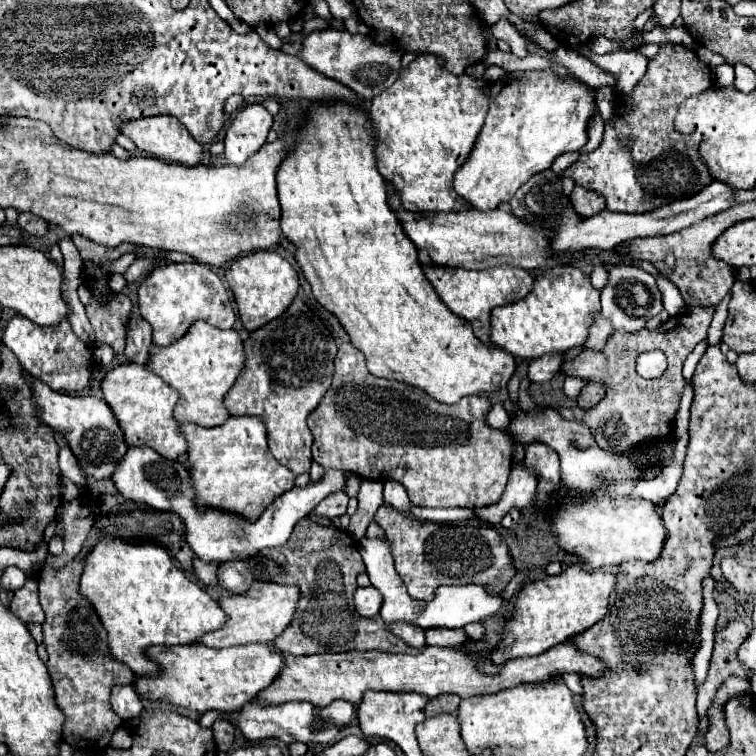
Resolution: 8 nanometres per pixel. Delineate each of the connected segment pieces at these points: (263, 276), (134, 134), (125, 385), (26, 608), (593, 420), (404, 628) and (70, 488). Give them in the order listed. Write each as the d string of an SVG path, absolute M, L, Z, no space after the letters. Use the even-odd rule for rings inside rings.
M256 252L230 262L226 270L228 286L234 294L240 320L246 330L258 330L270 320L278 318L298 294L298 272L276 252Z
M152 116L152 118L138 118L128 120L120 124L120 132L128 136L138 150L148 152L160 160L166 162L178 162L184 166L196 166L202 158L202 146L194 142L194 138L188 134L188 130L172 116Z
M126 362L108 370L102 380L102 392L104 400L116 414L128 444L150 446L158 454L164 454L170 460L176 460L180 454L188 450L188 442L180 432L180 422L176 422L174 418L178 394L146 366L136 362Z
M28 578L26 584L14 592L10 610L26 624L42 624L44 622L44 610L38 602L38 586L36 586L34 578Z
M688 308L684 316L672 316L666 324L654 330L644 328L636 334L618 330L612 334L612 338L608 338L604 350L584 350L564 366L568 376L580 376L588 382L602 382L606 386L606 396L584 416L584 422L592 428L598 446L616 450L616 454L620 454L648 438L664 436L670 432L684 390L682 364L694 346L706 338L712 318L714 308ZM646 350L660 350L666 354L668 368L660 378L646 380L636 374L636 358Z
M396 624L396 626L386 626L390 632L394 632L398 638L402 638L408 646L416 648L416 650L422 650L426 646L426 640L424 640L424 630L420 630L418 626L412 626L412 624Z
M63 480L61 496L64 502L71 502L80 496L78 487L70 480Z

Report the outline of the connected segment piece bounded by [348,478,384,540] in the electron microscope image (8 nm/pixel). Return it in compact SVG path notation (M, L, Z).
M362 478L360 490L358 490L358 510L350 520L348 532L352 534L352 538L360 540L366 536L366 528L368 524L374 520L374 514L378 510L380 504L384 504L382 497L383 482L380 480L368 480Z

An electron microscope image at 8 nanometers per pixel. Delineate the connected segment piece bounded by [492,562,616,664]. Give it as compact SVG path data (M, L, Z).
M578 562L568 566L558 576L546 576L524 586L518 594L512 620L508 620L504 628L498 652L492 654L492 662L504 664L506 660L536 656L560 642L566 642L570 636L588 630L594 626L594 622L600 622L608 614L608 602L614 584L614 574L590 570L586 564Z

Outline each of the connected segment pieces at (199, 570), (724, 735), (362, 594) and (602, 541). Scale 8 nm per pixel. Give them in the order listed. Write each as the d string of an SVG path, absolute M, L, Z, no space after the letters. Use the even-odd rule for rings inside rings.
M194 558L192 562L194 574L200 578L200 582L204 582L206 586L216 586L216 568L218 564L204 564L200 558Z
M710 708L708 718L710 718L710 728L706 732L706 748L710 752L724 750L730 744L730 740L728 740L728 728L724 724L722 710L720 708Z
M374 586L358 588L356 594L354 594L354 604L356 604L358 614L362 614L364 618L372 618L380 612L382 598L380 598L380 592Z
M592 498L586 502L566 500L562 510L550 520L560 548L588 560L592 568L614 568L626 560L654 562L664 550L666 530L656 506L644 498Z

